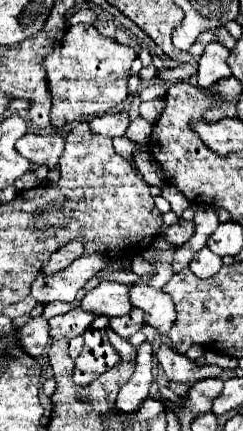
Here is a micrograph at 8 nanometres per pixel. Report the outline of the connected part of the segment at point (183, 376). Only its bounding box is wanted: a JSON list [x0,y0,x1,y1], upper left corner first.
[154,343,224,385]

